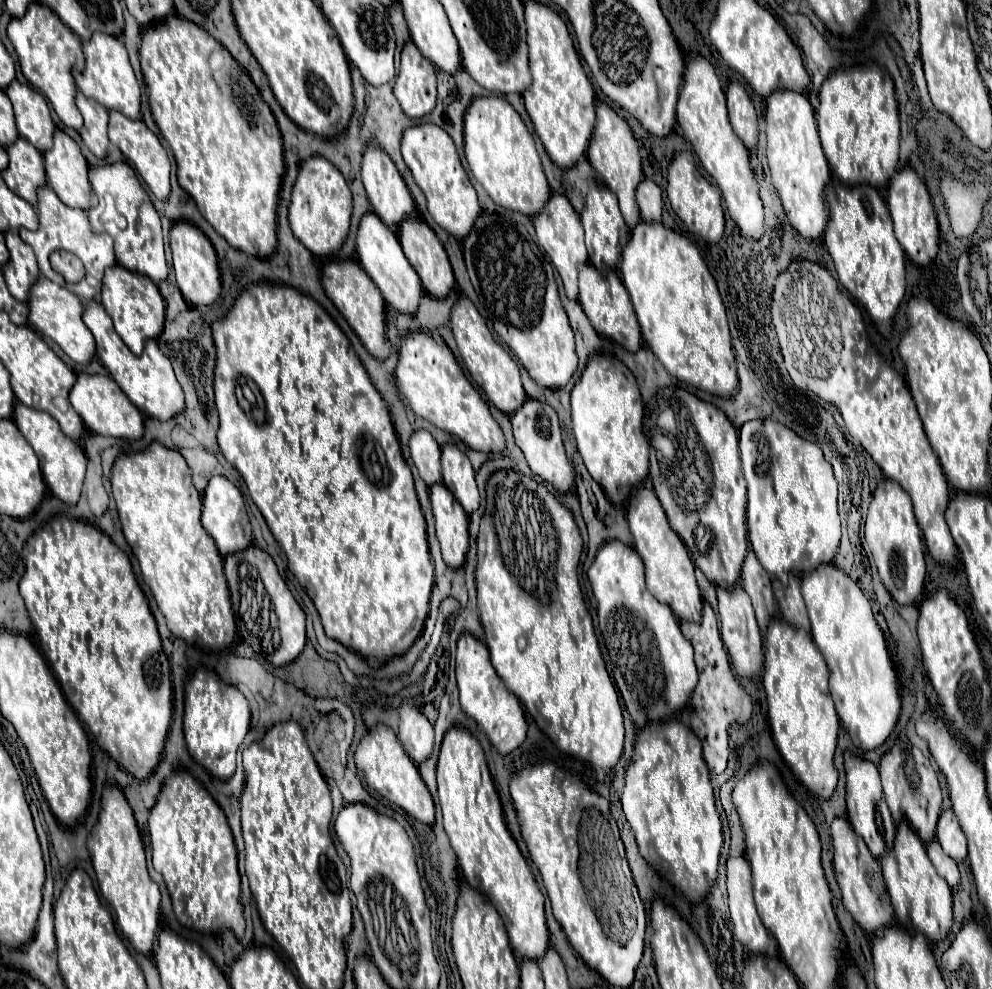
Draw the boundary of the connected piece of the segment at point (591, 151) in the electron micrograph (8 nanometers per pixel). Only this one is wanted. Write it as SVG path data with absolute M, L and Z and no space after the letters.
M597 101L595 107L597 107L597 121L595 121L595 131L593 131L593 137L591 137L591 145L587 149L587 157L589 157L591 165L595 167L595 171L601 175L603 183L609 185L609 189L617 195L621 213L623 213L627 225L633 229L635 223L639 221L639 211L637 211L637 203L635 203L635 189L643 179L639 147L637 147L637 141L633 137L633 131L629 127L629 123L623 117L619 117L603 101Z

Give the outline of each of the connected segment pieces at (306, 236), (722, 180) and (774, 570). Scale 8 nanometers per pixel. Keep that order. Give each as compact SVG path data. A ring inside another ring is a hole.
M321 155L305 159L299 167L299 175L291 191L289 225L293 235L313 255L329 255L343 245L345 235L349 231L349 217L351 217L351 191L341 171Z
M691 55L685 59L683 87L679 91L677 103L677 123L683 129L685 139L693 145L701 165L715 179L717 187L723 193L727 211L737 223L739 231L745 237L759 239L763 235L763 205L759 199L759 187L749 163L749 151L733 133L733 127L727 119L727 101L721 89L715 67L703 55Z
M773 419L745 423L739 429L739 447L747 481L748 538L765 571L783 581L787 571L797 565L815 569L823 563L833 563L841 539L841 521L837 513L837 481L823 451Z

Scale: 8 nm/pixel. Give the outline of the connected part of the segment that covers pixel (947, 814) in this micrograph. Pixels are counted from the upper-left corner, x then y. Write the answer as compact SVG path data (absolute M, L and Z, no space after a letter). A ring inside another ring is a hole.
M947 809L941 813L939 823L937 823L937 839L943 851L955 861L963 861L967 857L967 839L959 827L959 821L953 809Z

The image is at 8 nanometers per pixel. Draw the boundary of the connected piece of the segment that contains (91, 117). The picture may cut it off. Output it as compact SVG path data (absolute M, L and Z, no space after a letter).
M77 91L75 101L85 119L83 127L79 129L79 135L83 137L85 145L91 149L91 153L95 157L105 159L107 147L109 147L109 137L107 137L109 113L107 113L107 109L101 107L101 103L97 103L95 99L87 99L85 95L81 95L81 91Z

